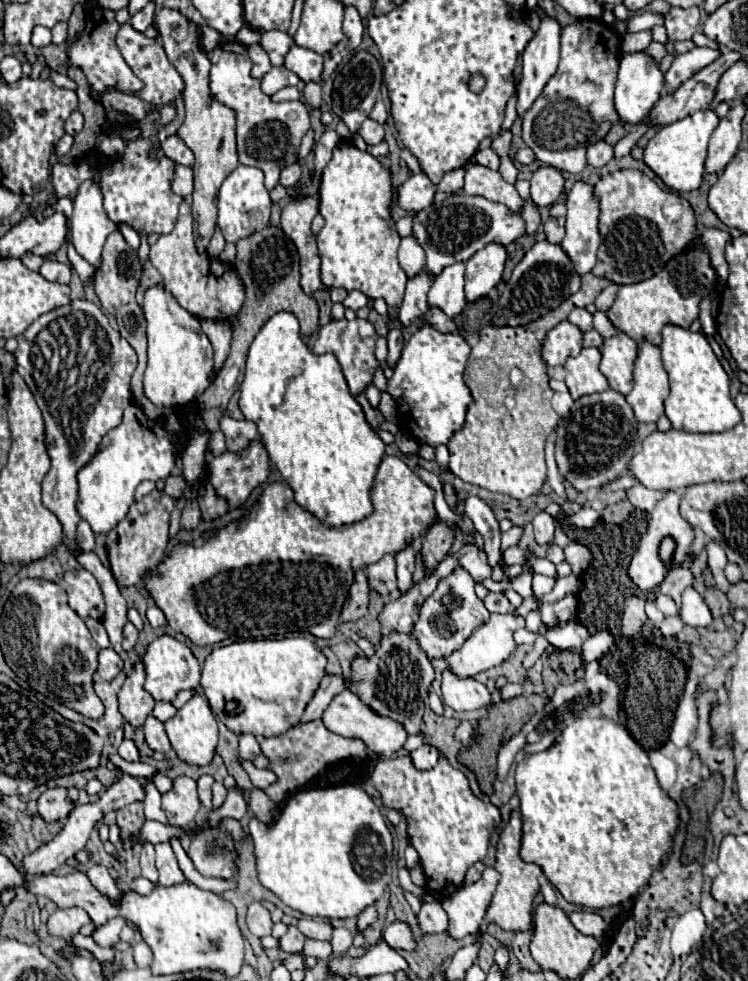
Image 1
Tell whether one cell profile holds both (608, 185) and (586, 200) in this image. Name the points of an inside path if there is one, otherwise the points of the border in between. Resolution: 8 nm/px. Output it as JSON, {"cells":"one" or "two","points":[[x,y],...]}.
{"cells":"two","points":[[592,272],[597,263],[598,249],[603,241],[598,227],[600,216],[599,197],[596,195],[593,182]]}

